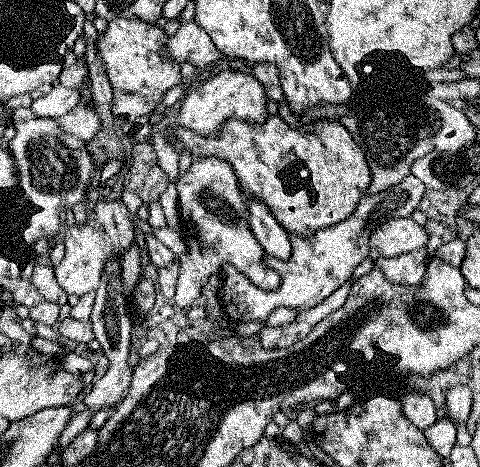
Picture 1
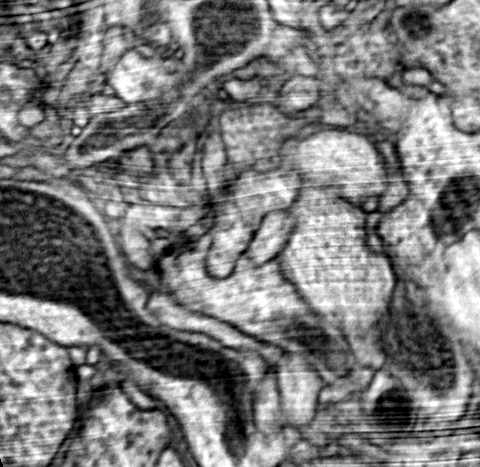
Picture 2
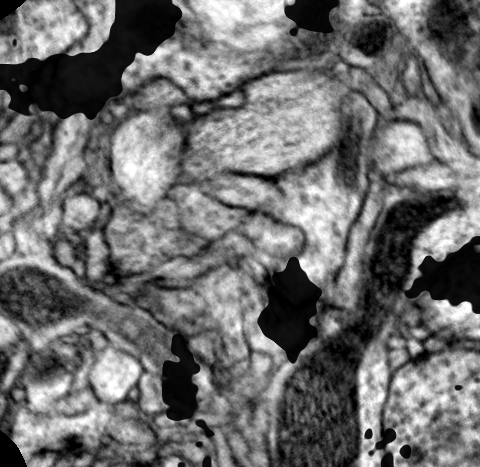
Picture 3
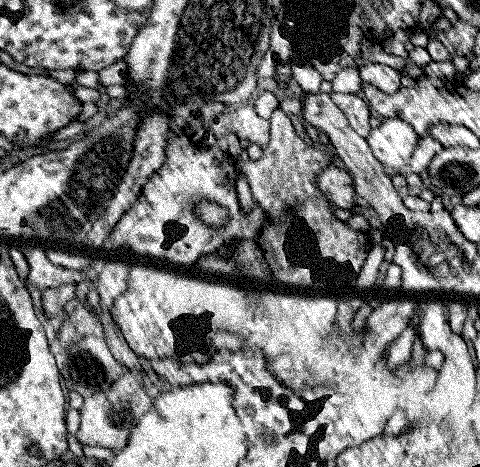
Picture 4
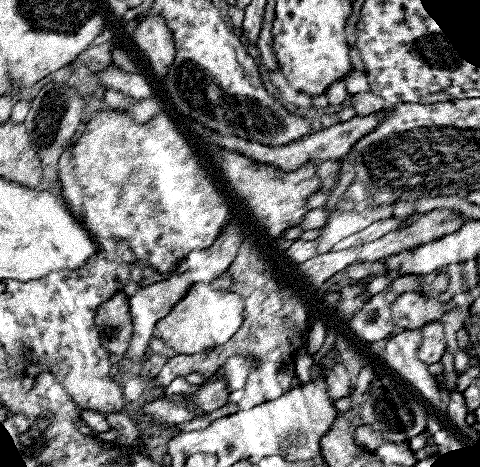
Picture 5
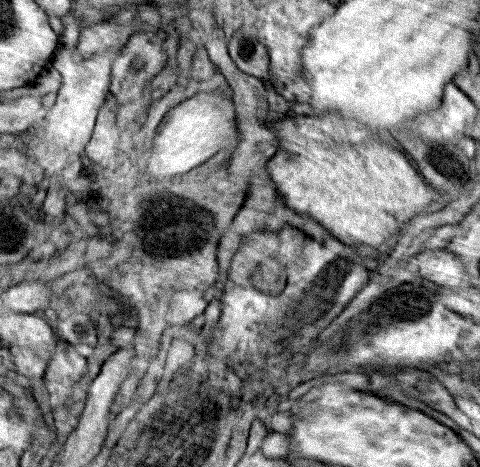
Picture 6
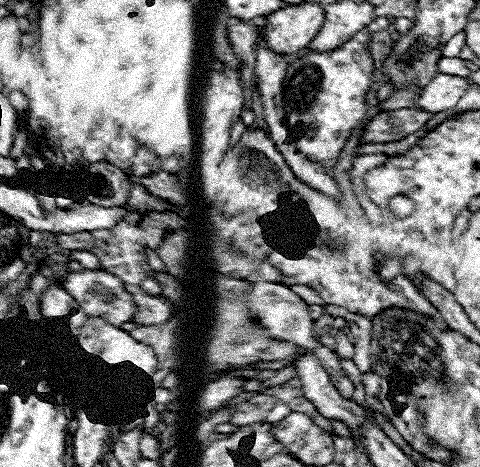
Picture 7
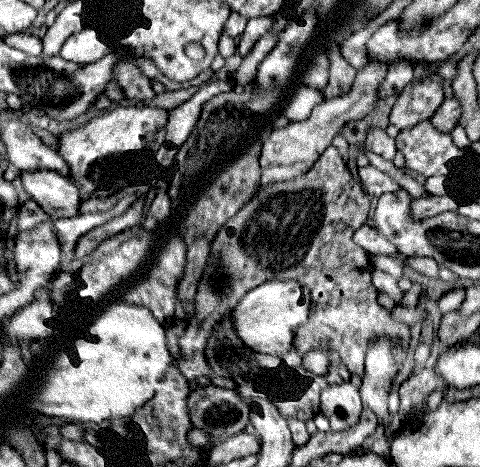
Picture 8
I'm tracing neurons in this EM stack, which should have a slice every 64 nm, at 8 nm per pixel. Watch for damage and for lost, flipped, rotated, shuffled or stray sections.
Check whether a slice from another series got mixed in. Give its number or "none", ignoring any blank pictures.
none

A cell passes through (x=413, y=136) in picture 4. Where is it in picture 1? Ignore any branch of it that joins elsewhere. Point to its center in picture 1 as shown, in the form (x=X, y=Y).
(x=85, y=254)

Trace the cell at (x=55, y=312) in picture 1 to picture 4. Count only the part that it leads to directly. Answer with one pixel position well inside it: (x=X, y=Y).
(x=389, y=80)

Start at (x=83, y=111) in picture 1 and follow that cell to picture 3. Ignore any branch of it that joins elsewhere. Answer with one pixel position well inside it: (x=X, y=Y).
(x=66, y=166)

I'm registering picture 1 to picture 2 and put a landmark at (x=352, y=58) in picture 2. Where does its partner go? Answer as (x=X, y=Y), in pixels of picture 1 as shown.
(x=125, y=65)

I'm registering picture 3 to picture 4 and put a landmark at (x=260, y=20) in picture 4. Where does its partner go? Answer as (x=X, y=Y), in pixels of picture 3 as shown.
(x=286, y=456)

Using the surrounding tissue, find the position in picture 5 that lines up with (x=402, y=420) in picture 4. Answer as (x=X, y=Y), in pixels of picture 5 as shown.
(x=102, y=426)

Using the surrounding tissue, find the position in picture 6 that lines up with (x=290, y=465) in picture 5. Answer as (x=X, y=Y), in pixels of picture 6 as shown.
(x=29, y=121)

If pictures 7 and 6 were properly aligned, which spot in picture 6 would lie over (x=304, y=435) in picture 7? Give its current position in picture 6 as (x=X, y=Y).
(x=67, y=378)

